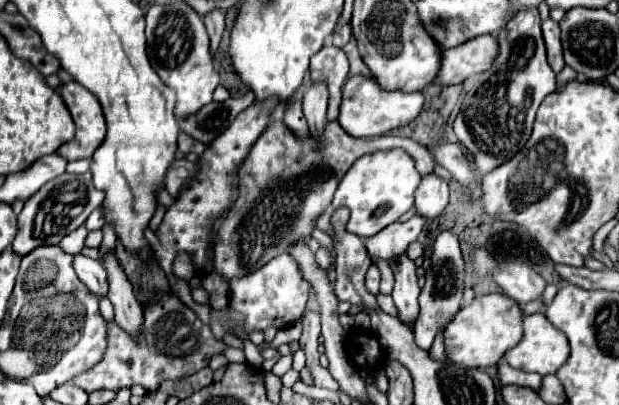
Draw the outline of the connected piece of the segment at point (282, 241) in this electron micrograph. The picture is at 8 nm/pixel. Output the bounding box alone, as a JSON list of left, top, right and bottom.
[214,121,436,281]

